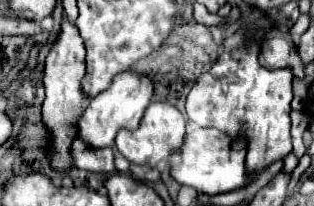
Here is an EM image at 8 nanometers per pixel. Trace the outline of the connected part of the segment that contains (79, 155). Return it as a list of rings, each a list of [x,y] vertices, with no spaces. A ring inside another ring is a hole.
[[[76,131],[72,137],[70,153],[74,159],[74,165],[86,171],[98,171],[98,173],[112,173],[114,169],[114,155],[110,147],[92,147],[86,145],[80,139],[80,133]]]

